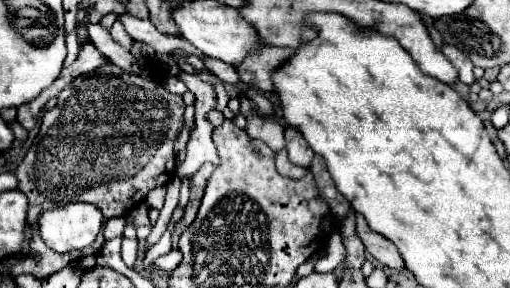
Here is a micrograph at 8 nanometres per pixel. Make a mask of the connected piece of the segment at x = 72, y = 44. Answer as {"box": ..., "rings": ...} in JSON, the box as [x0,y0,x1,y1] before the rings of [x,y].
{"box":[63,28,79,66],"rings":[[[76,28],[66,36],[66,44],[68,53],[63,66],[70,66],[76,60],[79,53]]]}

